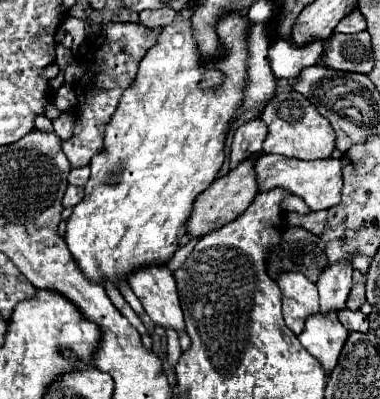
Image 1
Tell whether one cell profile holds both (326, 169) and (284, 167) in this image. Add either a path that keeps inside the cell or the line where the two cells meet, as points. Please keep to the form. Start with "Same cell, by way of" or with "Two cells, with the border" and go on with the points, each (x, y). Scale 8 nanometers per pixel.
Same cell, by way of (301, 173)

